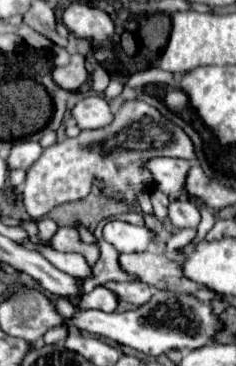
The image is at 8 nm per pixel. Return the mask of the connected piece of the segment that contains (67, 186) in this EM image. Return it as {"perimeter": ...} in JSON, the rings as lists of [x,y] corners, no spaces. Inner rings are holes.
{"perimeter":[[[125,101],[111,125],[95,131],[81,131],[81,135],[75,139],[65,139],[53,147],[47,147],[43,155],[27,169],[21,199],[27,213],[33,217],[33,221],[37,221],[57,205],[85,199],[95,177],[105,187],[107,195],[125,197],[127,201],[137,203],[137,191],[147,191],[153,183],[151,175],[143,171],[143,163],[155,155],[195,159],[193,143],[181,127],[159,115],[159,111],[145,101]],[[123,131],[127,131],[127,141],[123,139],[121,145],[127,147],[115,147],[119,145],[117,137]],[[107,145],[113,147],[107,149]]]}

